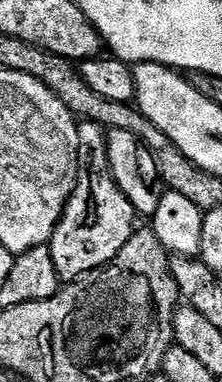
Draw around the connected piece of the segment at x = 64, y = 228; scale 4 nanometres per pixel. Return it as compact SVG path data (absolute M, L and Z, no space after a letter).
M80 120L78 127L79 180L49 242L53 263L60 278L67 283L78 281L85 274L110 263L137 229L136 211L113 179L107 154L108 134L102 125L92 121Z

